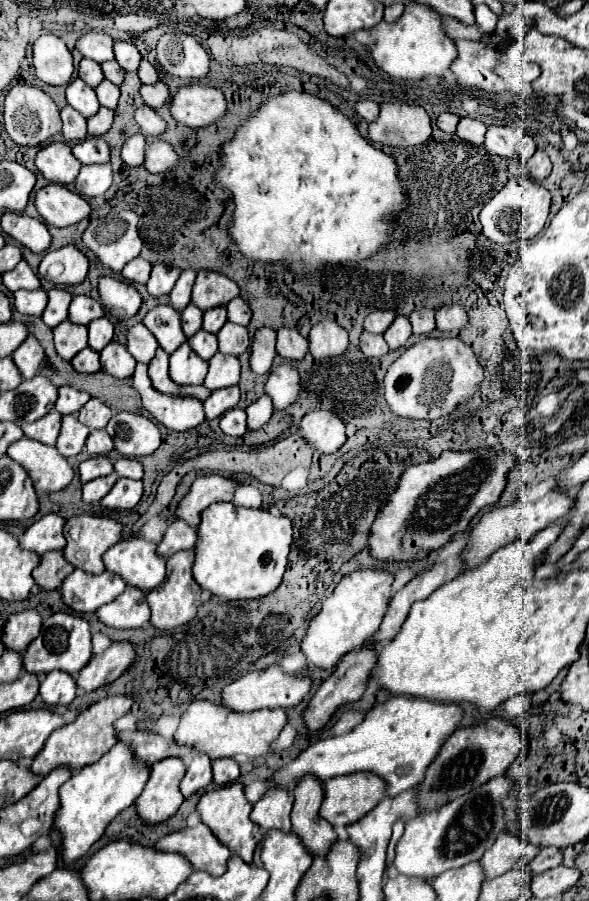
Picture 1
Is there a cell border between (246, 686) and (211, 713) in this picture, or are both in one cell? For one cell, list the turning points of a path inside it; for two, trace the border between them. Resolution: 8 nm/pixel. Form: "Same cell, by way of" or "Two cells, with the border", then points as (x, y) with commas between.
Two cells, with the border (221, 704), (221, 707), (226, 707), (229, 711), (239, 713), (255, 712), (256, 710), (263, 709), (285, 709)

